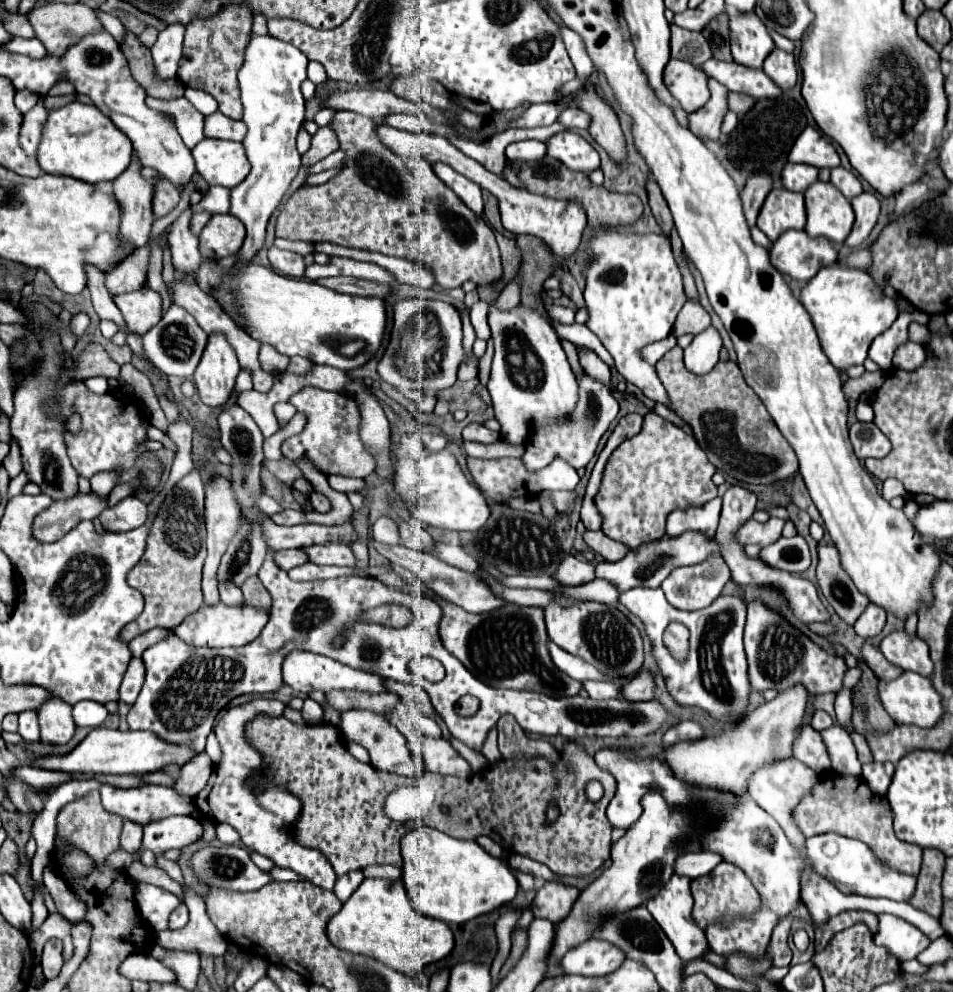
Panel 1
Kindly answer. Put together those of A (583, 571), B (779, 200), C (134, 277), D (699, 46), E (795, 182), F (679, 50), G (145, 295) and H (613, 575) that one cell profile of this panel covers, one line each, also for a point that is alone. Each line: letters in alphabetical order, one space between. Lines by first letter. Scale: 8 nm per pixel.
A
B
C
D F
E
G
H

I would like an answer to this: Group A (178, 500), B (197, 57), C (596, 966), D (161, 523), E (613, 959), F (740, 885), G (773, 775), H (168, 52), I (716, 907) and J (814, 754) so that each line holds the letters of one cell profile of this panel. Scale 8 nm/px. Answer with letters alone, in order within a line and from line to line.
A D
B
C E
F I
G
H
J

